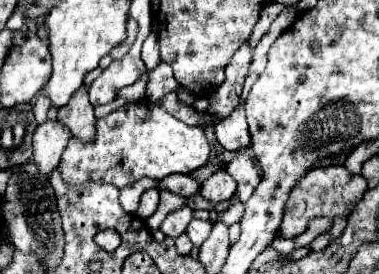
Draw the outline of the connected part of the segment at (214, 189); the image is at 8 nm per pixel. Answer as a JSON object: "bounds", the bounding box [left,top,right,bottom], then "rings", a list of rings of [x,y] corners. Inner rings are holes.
{"bounds":[201,171,237,203],"rings":[[[217,171],[207,181],[203,181],[201,195],[211,203],[219,203],[219,201],[231,199],[235,189],[237,189],[235,179],[227,171]]]}

